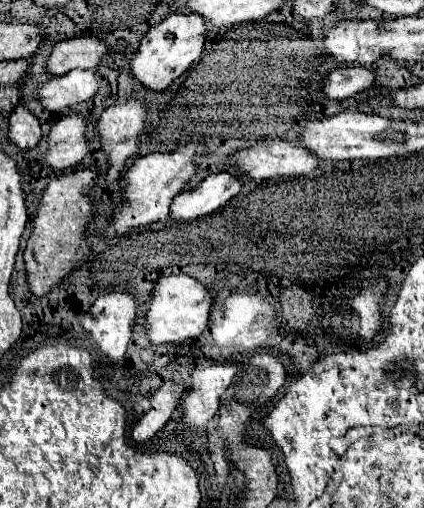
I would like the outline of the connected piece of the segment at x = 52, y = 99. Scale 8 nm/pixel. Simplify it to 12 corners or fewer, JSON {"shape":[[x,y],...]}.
{"shape":[[74,69],[46,83],[40,99],[60,113],[94,97],[100,75]]}

